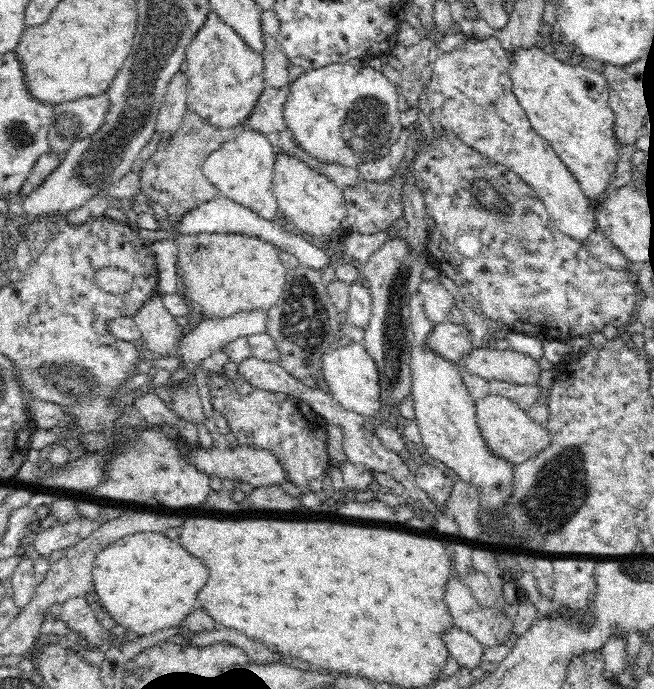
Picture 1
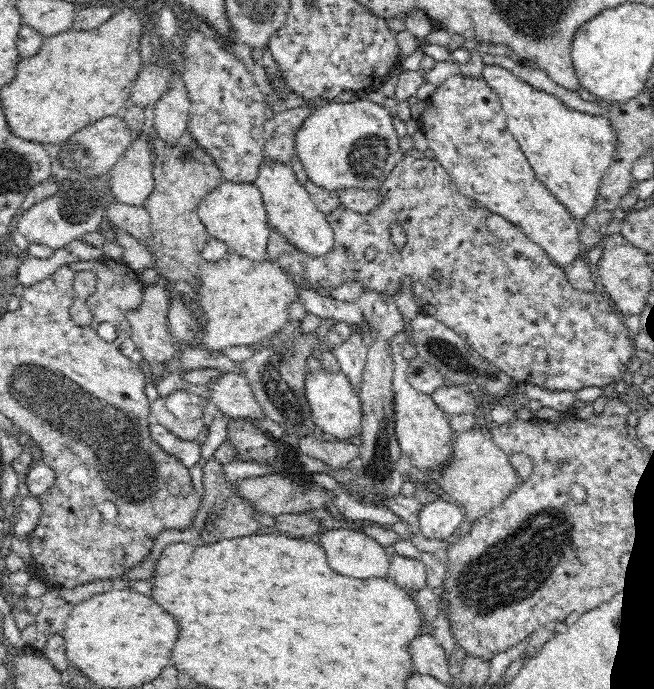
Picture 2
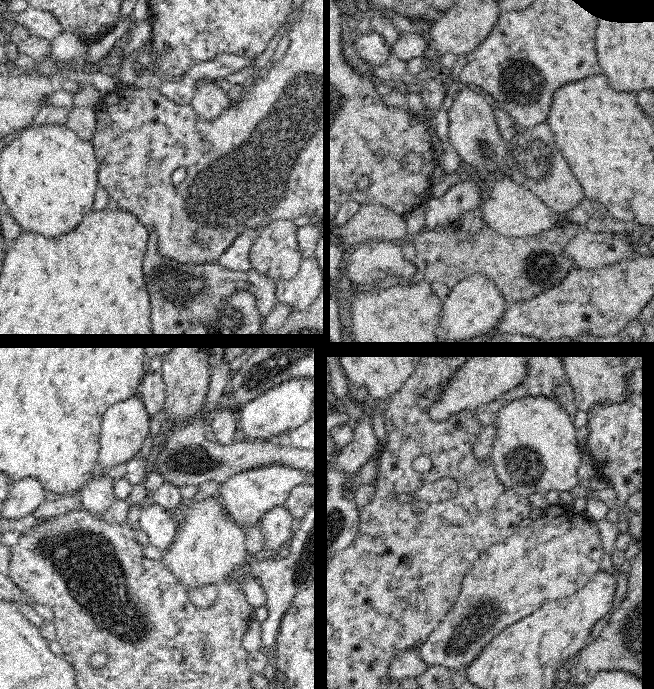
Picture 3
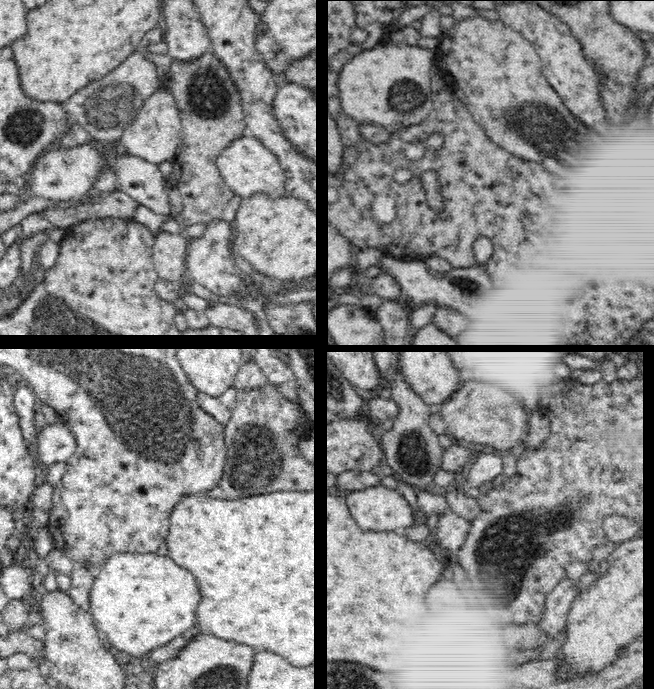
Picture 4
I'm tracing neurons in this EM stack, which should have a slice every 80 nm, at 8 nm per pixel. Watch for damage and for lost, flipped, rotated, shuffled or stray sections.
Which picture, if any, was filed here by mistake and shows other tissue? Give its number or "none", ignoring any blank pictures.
none

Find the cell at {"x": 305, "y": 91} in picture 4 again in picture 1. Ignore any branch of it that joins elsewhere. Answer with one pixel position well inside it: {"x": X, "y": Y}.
{"x": 318, "y": 207}

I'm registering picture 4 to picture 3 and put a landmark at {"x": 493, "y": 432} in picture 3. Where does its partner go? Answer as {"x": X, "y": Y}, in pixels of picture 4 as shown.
{"x": 371, "y": 135}

